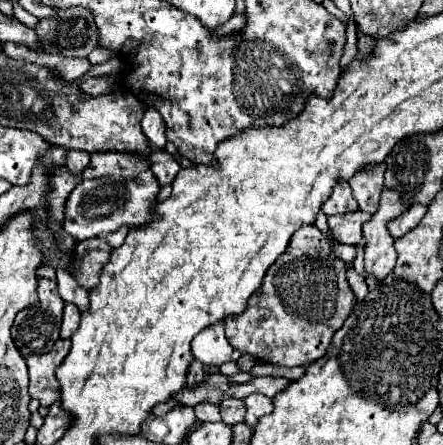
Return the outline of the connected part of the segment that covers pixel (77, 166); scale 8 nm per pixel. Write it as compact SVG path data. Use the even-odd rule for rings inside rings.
M69 149L67 151L67 167L73 171L73 175L77 179L81 179L81 167L85 167L89 163L89 153L87 151L79 151L79 149Z

